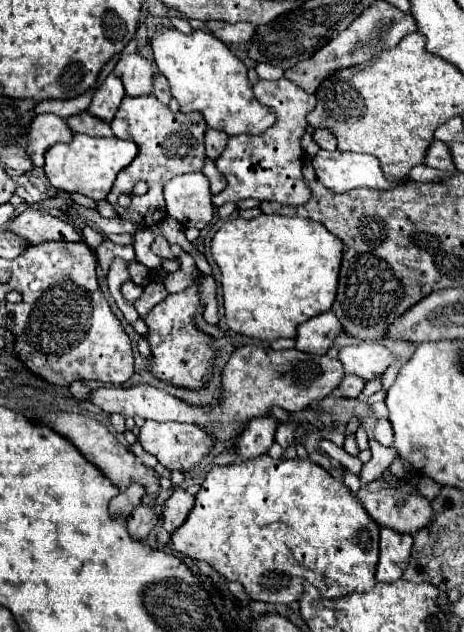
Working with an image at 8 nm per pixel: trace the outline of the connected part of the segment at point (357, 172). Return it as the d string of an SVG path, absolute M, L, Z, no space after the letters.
M320 150L314 156L312 164L316 170L316 178L334 192L346 192L362 186L374 190L390 190L400 184L400 180L390 182L382 174L378 158L370 154Z

